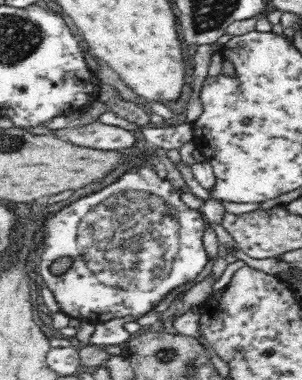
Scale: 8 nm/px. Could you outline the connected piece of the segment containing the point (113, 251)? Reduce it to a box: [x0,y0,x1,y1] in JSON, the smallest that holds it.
[38,164,211,325]

